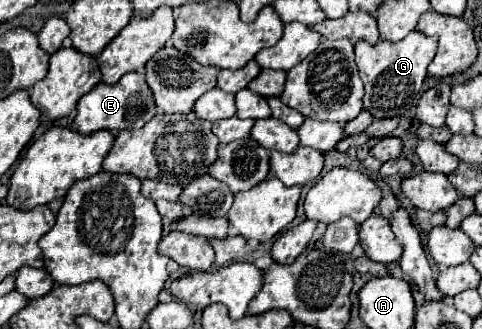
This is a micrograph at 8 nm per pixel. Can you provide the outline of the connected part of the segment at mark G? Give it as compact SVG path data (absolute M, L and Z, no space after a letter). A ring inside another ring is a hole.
M419 30L409 32L399 42L377 42L371 46L365 40L355 40L355 62L359 68L359 76L365 84L363 108L373 118L393 118L405 116L417 104L421 94L423 78L427 76L427 66L437 52L437 38L425 36Z

